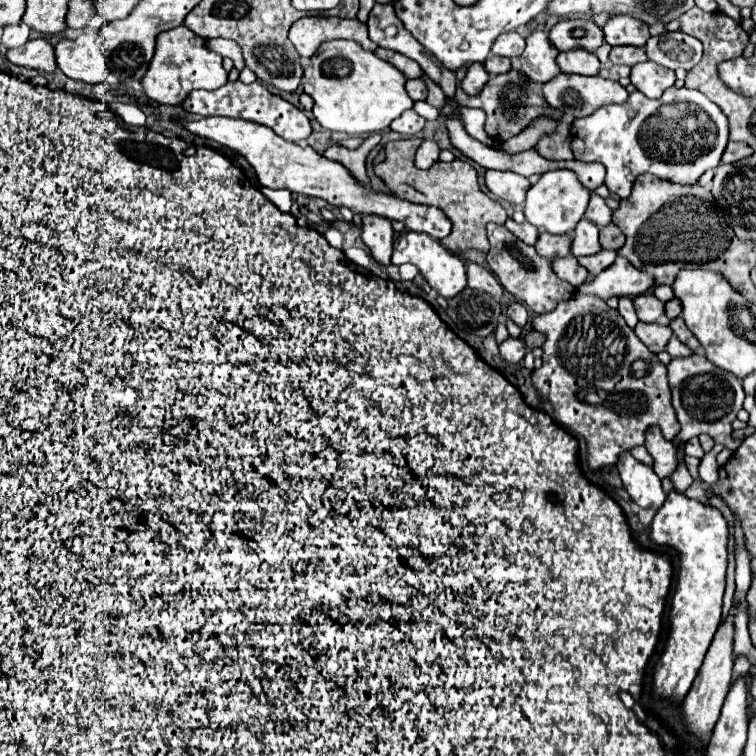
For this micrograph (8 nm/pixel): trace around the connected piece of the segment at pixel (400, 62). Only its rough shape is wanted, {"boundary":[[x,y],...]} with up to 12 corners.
{"boundary":[[376,49],[374,55],[392,63],[408,79],[422,75],[416,61],[390,51]]}

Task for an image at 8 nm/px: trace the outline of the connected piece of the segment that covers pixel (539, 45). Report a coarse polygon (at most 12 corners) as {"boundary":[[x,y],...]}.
{"boundary":[[534,31],[520,55],[522,71],[536,83],[560,73],[558,49],[548,33]]}

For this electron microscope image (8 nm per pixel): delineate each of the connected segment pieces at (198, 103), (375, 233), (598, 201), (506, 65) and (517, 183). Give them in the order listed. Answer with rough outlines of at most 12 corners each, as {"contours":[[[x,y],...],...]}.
{"contours":[[[260,81],[192,91],[188,113],[254,121],[292,143],[312,133],[298,107]],[[362,217],[362,241],[388,265],[394,229],[386,217]],[[592,191],[584,217],[604,227],[612,221],[606,199]],[[496,55],[484,61],[490,75],[508,73],[512,69],[508,57]],[[486,171],[486,187],[520,205],[530,183],[512,171]]]}

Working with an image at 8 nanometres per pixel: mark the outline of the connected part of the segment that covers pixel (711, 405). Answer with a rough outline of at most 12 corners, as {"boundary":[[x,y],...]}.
{"boundary":[[704,355],[668,363],[676,439],[708,433],[732,451],[740,379]]}

